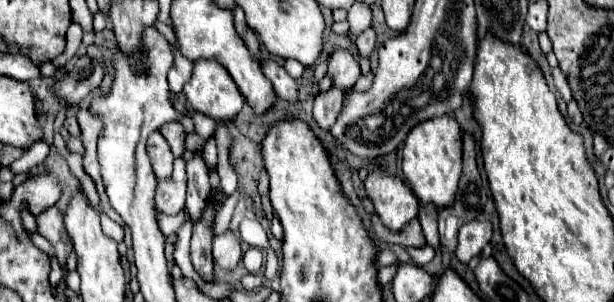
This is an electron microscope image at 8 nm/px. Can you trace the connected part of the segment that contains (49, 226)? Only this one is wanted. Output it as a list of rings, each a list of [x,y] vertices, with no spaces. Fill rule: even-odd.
[[[52,206],[52,208],[44,210],[42,214],[38,214],[36,222],[38,222],[40,234],[54,244],[58,260],[64,264],[68,252],[72,250],[72,240],[70,240],[68,232],[66,232],[66,228],[62,224],[62,212],[56,206]]]

